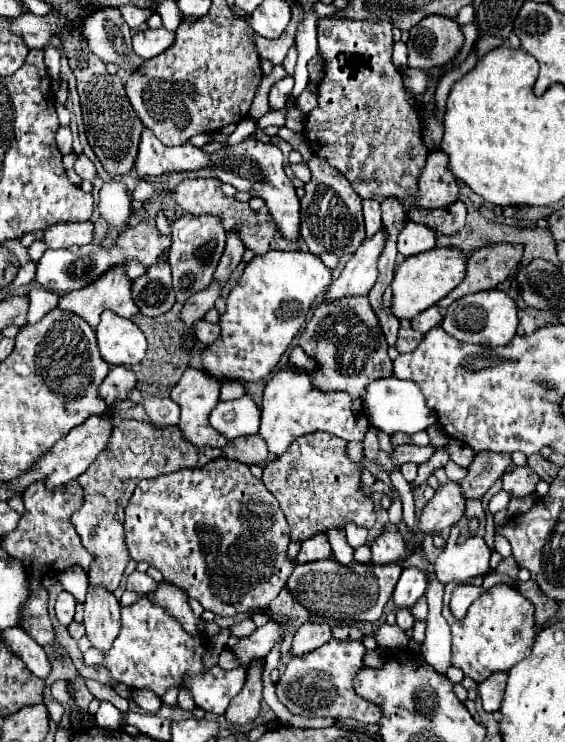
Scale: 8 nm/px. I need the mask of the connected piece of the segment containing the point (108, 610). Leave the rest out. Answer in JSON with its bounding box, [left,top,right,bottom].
[84,586,120,650]

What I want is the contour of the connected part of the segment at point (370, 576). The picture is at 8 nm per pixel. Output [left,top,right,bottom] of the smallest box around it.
[286,560,400,622]

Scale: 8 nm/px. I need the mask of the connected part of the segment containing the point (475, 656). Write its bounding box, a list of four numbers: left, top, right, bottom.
[444,582,534,682]

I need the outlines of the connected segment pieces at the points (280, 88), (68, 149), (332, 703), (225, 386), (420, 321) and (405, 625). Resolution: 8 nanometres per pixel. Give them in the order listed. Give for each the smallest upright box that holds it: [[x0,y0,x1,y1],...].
[[270,76,294,110],[55,126,73,156],[276,638,382,724],[220,381,246,401],[410,306,442,334],[396,610,414,632]]

